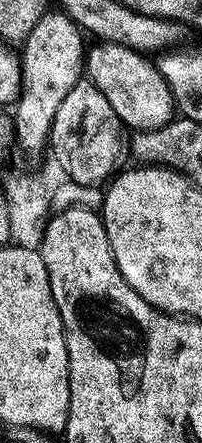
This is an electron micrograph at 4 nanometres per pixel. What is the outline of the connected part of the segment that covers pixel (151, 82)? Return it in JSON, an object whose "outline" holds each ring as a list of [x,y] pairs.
{"outline":[[[99,42],[85,54],[85,74],[113,106],[122,125],[132,130],[156,130],[172,121],[176,104],[165,79],[146,53],[112,42]]]}

